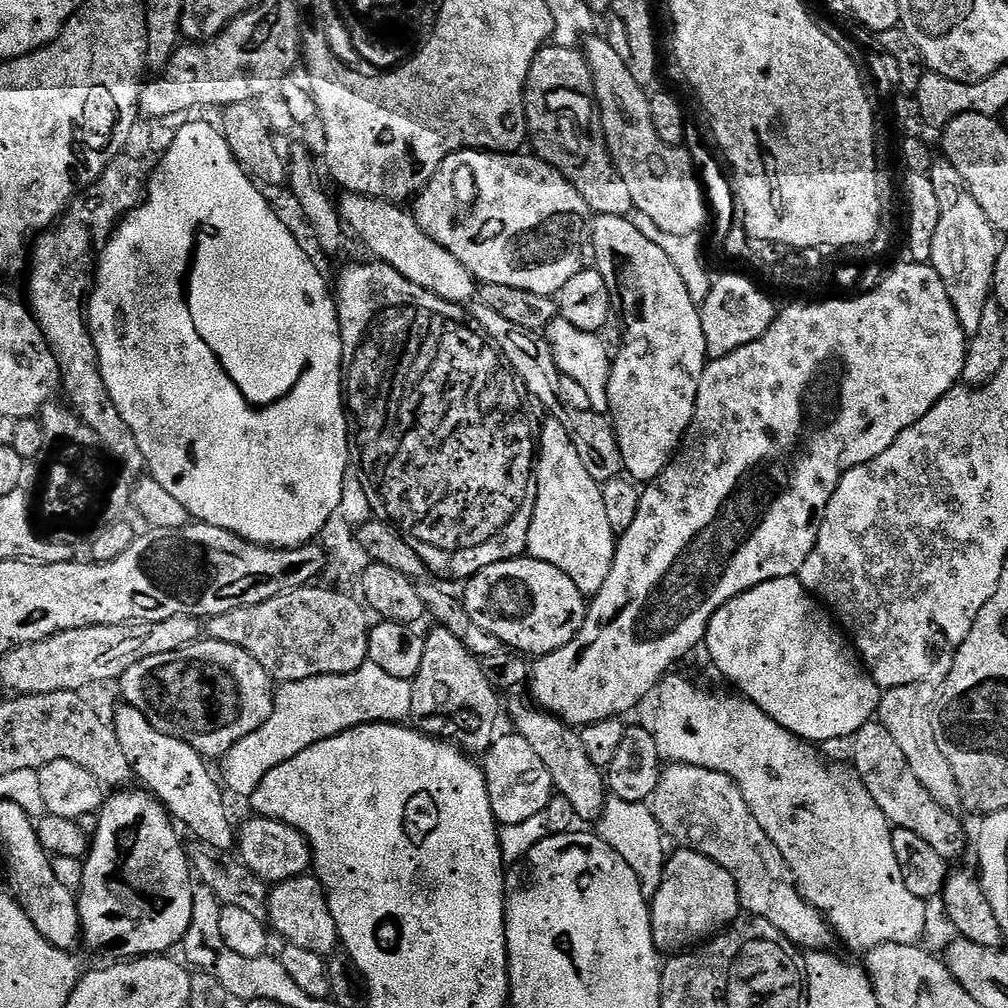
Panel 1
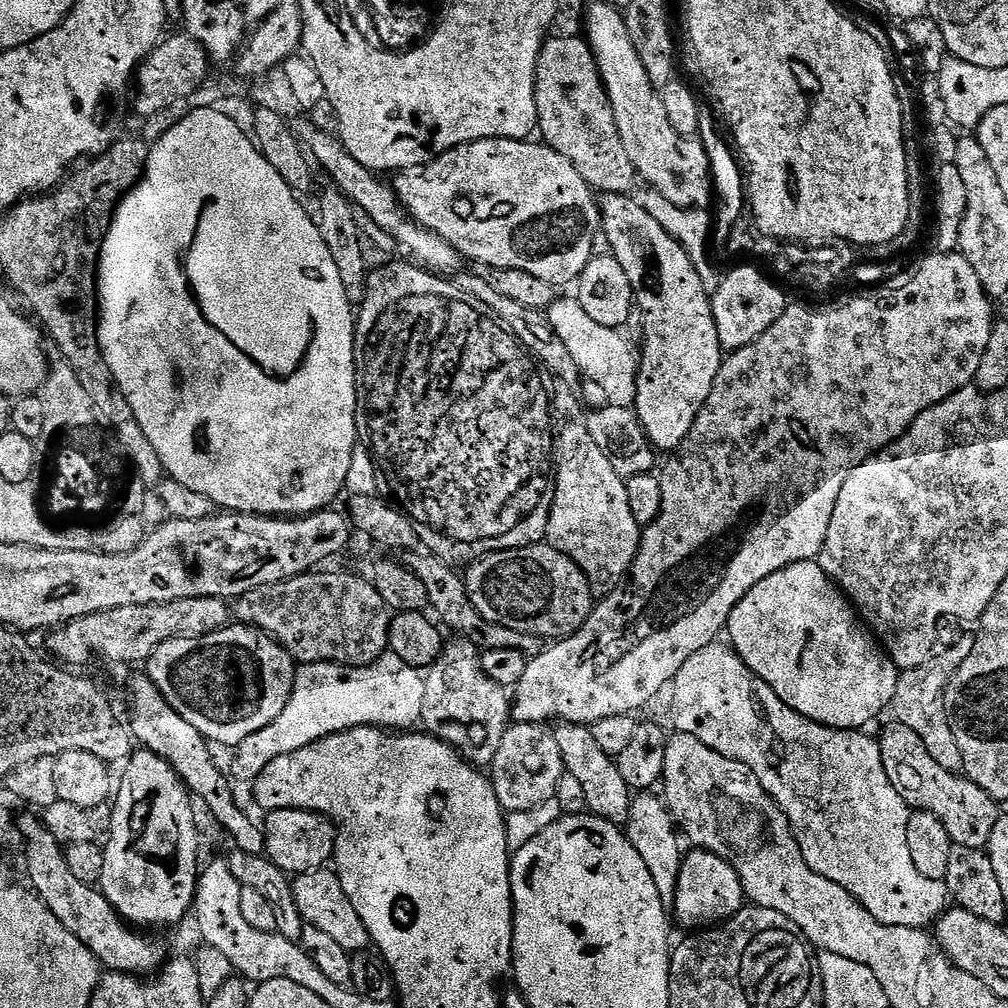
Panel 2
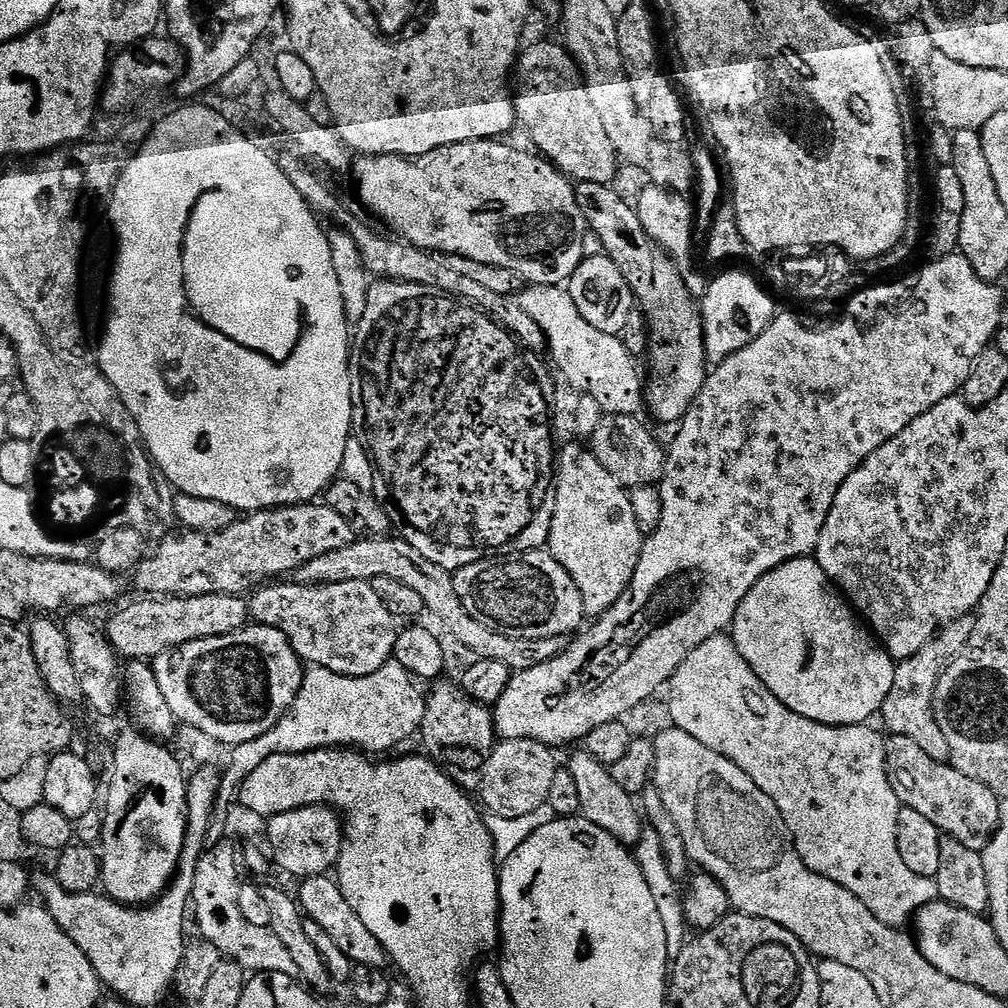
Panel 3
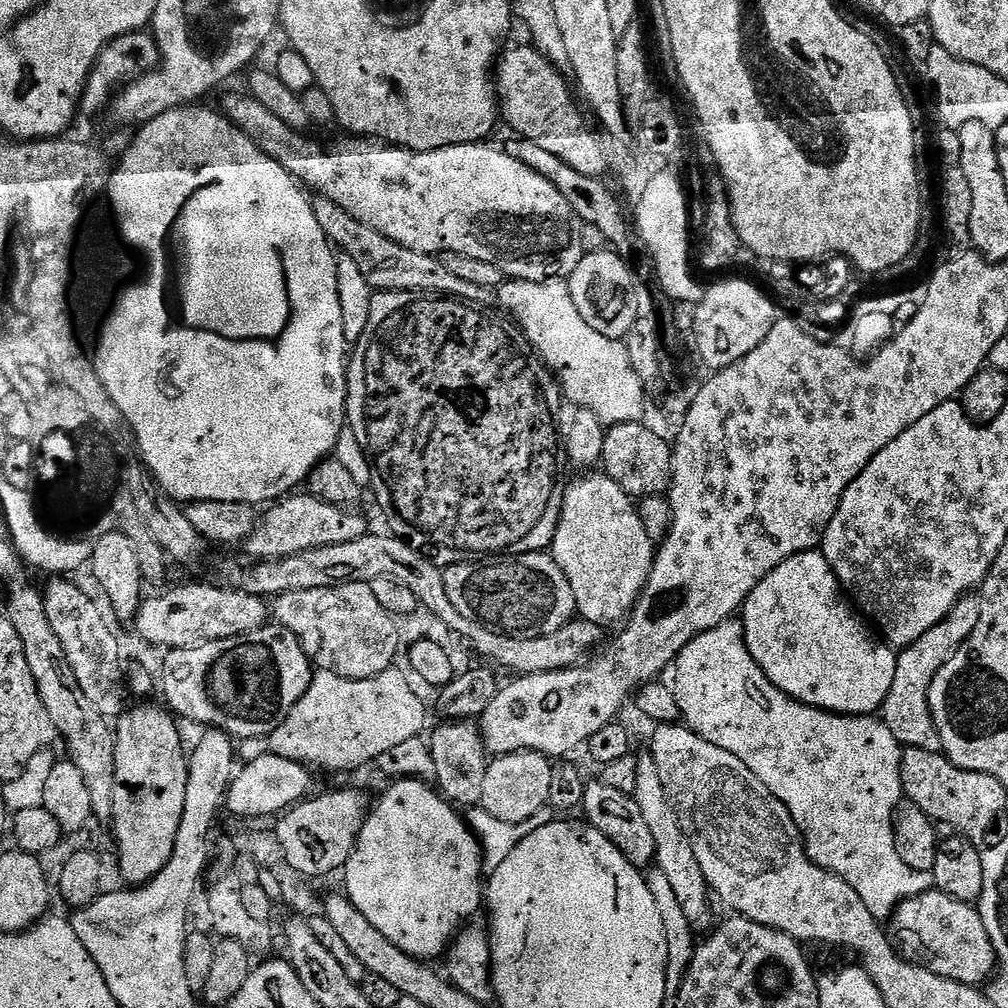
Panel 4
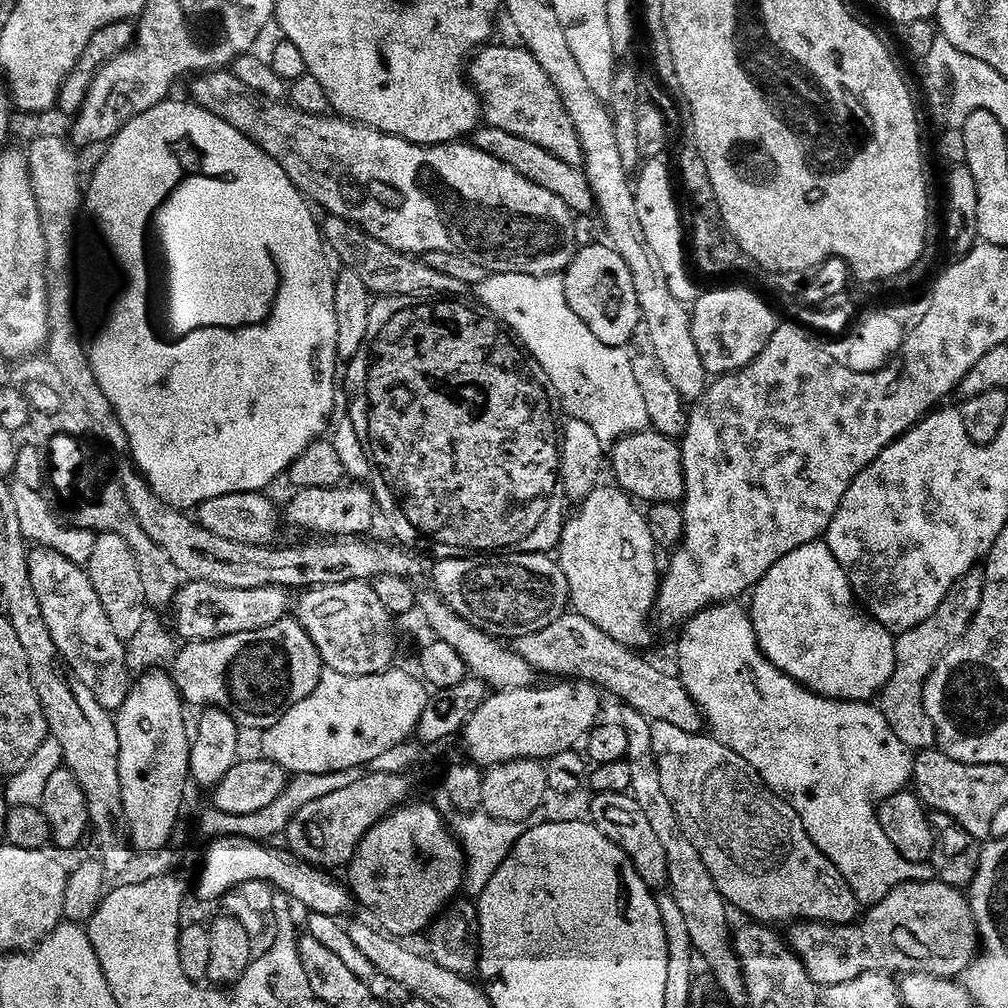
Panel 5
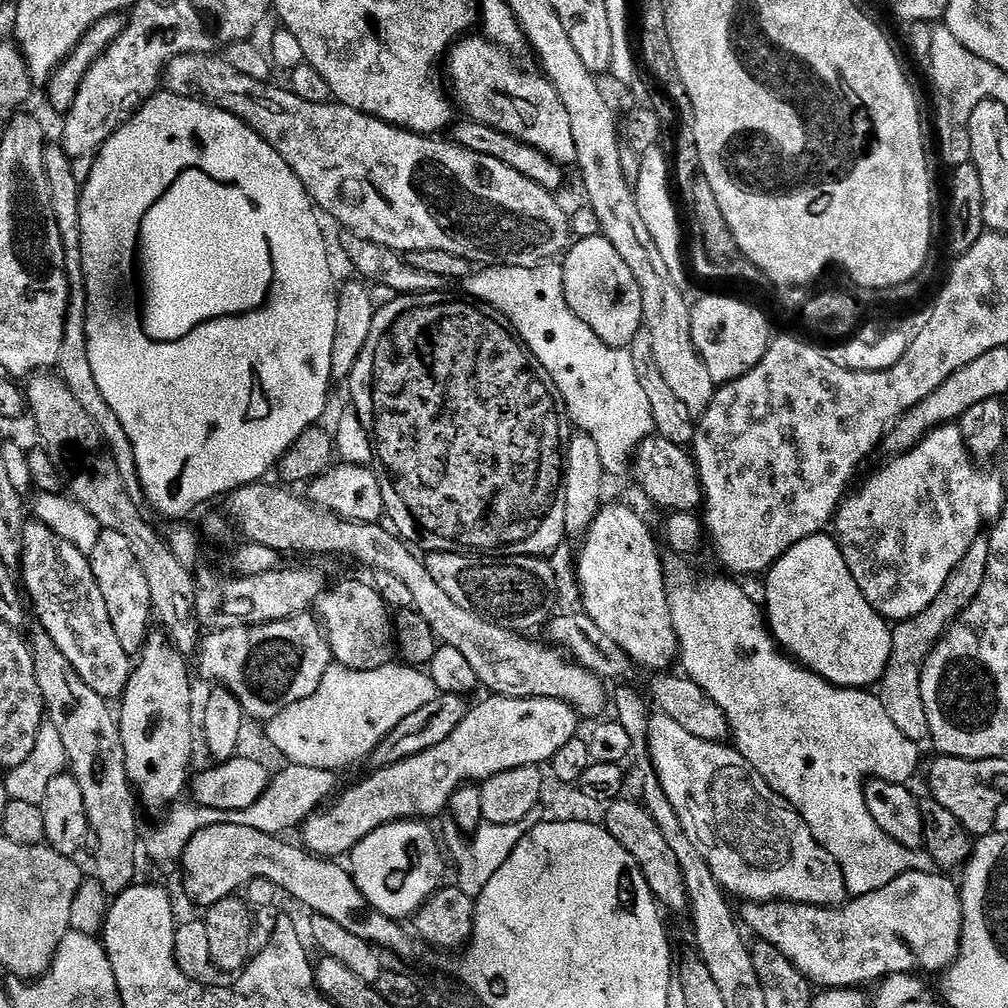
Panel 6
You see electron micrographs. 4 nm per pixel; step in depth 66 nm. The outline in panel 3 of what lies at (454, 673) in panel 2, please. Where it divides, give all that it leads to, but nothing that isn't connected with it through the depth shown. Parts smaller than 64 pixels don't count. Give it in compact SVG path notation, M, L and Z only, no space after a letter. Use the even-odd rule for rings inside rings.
M443 680L435 685L436 692L428 692L426 696L424 721L419 730L419 735L424 736L423 751L465 793L476 794L484 787L486 766L490 762L492 749L498 743L494 712L491 707L470 699L457 685L455 688L450 681ZM476 740L480 740L480 744L476 744Z

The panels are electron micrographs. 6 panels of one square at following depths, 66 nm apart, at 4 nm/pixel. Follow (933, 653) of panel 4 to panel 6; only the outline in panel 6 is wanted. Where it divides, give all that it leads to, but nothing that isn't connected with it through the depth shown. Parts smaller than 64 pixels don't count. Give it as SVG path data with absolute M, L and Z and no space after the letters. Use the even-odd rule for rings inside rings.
M981 538L974 542L974 546L970 546L966 558L958 562L950 578L946 578L946 586L942 586L938 598L934 598L934 602L930 602L930 606L926 606L922 614L899 621L892 628L892 657L879 682L878 695L882 706L886 706L886 714L890 714L894 726L898 726L898 730L902 730L906 738L924 742L930 737L930 718L926 718L926 706L922 702L922 670L940 639L970 606L978 590L982 590L987 565L988 541Z

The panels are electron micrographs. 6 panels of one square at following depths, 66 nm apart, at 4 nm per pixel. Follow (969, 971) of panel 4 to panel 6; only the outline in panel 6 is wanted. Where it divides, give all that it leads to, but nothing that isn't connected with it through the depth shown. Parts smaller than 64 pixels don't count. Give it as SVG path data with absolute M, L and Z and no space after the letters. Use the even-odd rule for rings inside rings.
M907 872L882 890L849 899L838 908L748 902L738 916L749 933L782 950L809 984L820 990L856 988L899 972L940 974L956 962L964 934L960 889L948 876Z

